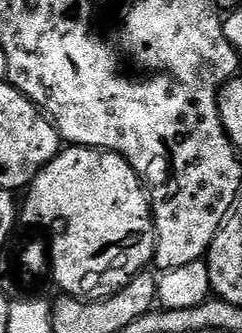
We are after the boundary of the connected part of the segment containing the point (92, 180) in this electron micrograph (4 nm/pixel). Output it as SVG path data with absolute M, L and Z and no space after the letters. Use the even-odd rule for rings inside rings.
M67 147L64 148L62 151L56 155L55 158L53 158L52 161L50 161L47 166L42 169L37 176L35 176L35 180L31 182L29 188L26 190L25 196L27 198L22 198L21 201L21 217L23 220L23 217L25 220L28 221L31 225L40 225L43 229L48 229L49 232L51 232L51 245L49 244L49 256L51 258L51 271L53 274L53 281L54 284L59 284L64 294L68 297L80 297L83 301L100 301L101 299L105 299L109 295L113 295L117 291L121 291L121 287L125 287L129 283L129 279L133 279L138 273L144 272L154 262L155 259L155 216L151 214L151 198L143 184L142 181L140 181L139 177L135 173L135 169L133 166L131 166L130 163L125 160L124 157L122 157L119 153L111 153L107 149L88 149L86 147Z

